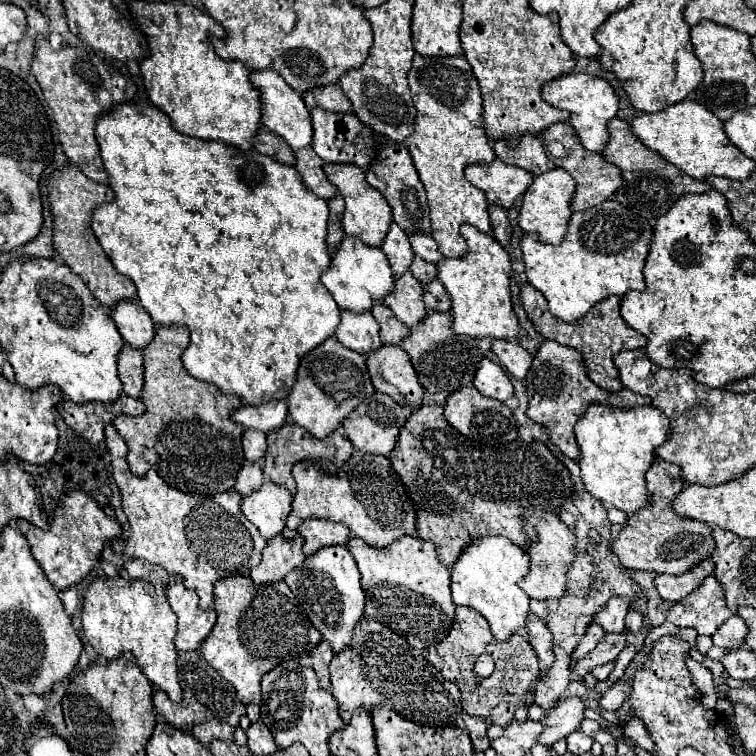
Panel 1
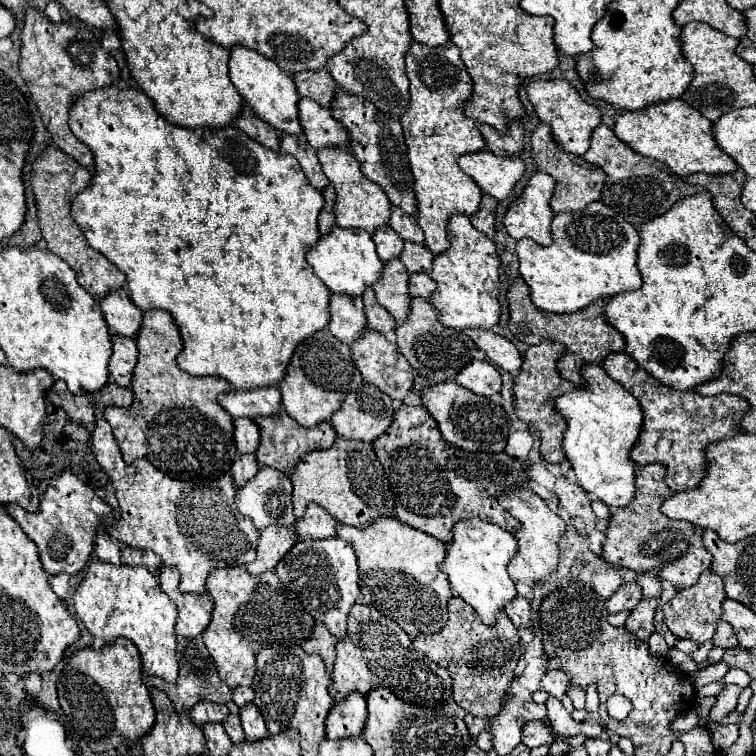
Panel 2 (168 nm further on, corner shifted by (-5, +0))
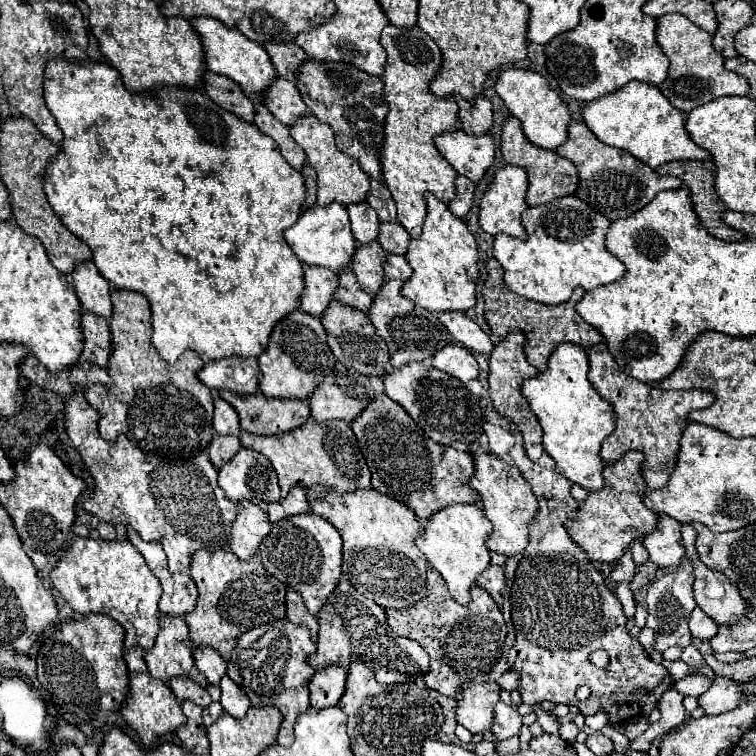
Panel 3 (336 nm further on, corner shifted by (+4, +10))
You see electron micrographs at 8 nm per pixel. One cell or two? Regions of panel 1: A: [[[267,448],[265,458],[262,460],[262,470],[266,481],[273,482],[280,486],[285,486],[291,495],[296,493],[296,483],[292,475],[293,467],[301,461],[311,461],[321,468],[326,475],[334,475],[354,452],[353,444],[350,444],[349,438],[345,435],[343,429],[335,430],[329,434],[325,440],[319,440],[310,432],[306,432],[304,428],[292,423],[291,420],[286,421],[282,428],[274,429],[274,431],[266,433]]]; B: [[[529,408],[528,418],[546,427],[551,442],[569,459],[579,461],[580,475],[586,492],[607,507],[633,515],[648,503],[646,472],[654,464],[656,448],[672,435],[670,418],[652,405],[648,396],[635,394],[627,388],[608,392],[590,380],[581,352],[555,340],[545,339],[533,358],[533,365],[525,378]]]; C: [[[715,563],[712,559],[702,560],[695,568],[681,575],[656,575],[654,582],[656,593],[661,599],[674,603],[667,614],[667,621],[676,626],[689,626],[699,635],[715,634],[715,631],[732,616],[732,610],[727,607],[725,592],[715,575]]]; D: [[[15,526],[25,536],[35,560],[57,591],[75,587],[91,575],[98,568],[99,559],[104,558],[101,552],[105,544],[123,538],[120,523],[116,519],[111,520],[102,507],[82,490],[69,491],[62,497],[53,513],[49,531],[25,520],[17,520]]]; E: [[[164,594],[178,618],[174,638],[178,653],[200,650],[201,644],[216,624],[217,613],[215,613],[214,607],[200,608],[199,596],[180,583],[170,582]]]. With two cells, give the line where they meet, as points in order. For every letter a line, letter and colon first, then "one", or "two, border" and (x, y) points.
A: one
B: two, border (651, 405), (630, 408), (591, 405), (573, 428), (580, 451), (579, 461)
C: two, border (713, 575), (709, 575), (693, 591), (674, 603)
D: one
E: one

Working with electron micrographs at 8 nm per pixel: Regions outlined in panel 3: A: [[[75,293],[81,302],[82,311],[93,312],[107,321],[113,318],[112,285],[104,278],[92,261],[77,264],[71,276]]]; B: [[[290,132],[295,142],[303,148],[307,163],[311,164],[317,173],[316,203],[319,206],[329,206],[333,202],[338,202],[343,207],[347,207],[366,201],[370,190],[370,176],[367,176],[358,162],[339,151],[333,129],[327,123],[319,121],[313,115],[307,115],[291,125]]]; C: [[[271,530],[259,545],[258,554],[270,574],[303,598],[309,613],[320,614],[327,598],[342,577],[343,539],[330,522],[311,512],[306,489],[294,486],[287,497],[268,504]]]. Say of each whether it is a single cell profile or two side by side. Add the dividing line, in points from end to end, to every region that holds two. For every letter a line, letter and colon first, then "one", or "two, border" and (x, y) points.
A: one
B: one
C: two, border (310, 512), (288, 516), (271, 525)

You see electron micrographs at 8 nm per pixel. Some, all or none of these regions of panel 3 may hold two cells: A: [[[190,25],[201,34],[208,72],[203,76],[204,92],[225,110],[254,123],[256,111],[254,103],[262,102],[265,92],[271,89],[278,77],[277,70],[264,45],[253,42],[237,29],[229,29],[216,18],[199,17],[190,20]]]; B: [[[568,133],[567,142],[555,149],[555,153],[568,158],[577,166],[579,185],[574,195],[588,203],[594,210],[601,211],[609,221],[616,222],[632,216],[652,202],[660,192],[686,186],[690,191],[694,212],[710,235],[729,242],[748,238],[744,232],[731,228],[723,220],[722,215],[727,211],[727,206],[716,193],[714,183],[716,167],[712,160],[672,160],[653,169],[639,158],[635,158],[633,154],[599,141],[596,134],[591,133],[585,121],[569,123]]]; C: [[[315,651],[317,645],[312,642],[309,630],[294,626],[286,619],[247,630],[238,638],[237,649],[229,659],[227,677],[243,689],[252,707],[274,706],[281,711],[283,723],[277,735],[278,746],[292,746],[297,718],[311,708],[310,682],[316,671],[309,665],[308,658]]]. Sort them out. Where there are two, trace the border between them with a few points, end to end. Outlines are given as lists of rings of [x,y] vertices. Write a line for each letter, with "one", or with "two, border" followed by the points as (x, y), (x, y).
A: two, border (208, 71), (213, 71), (232, 79), (254, 102)
B: two, border (655, 171), (661, 174), (676, 176), (685, 185)
C: one

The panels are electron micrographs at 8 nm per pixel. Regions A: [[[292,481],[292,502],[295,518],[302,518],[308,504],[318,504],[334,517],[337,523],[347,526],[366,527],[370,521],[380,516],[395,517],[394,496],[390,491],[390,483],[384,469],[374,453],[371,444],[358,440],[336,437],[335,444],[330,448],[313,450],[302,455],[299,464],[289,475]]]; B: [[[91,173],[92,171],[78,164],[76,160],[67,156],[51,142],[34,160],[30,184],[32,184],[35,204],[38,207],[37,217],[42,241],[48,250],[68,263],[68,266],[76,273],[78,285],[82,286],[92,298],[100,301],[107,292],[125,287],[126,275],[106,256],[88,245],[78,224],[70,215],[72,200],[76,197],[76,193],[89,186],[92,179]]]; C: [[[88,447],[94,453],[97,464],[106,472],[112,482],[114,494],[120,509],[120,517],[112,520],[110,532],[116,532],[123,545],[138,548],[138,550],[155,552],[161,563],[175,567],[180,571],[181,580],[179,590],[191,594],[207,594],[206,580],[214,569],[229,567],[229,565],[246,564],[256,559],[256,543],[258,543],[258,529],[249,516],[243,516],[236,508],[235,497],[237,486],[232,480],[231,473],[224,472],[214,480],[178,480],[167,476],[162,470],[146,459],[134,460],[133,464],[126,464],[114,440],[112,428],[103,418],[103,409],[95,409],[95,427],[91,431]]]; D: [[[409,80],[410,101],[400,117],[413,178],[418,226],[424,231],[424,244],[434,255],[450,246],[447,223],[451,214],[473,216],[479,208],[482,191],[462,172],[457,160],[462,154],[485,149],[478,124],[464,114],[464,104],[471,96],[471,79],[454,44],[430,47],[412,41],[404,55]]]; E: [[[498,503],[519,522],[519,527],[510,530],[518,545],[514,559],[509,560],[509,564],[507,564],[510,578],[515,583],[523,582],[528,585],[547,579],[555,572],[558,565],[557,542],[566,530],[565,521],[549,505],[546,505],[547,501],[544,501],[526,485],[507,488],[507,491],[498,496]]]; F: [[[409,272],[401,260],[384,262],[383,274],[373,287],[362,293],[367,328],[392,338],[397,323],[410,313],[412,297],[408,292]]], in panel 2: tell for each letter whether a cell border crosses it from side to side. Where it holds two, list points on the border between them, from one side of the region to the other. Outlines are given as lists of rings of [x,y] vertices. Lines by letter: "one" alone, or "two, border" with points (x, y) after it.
A: one
B: one
C: one
D: one
E: one
F: two, border (373, 287), (375, 299), (391, 315), (396, 323)

